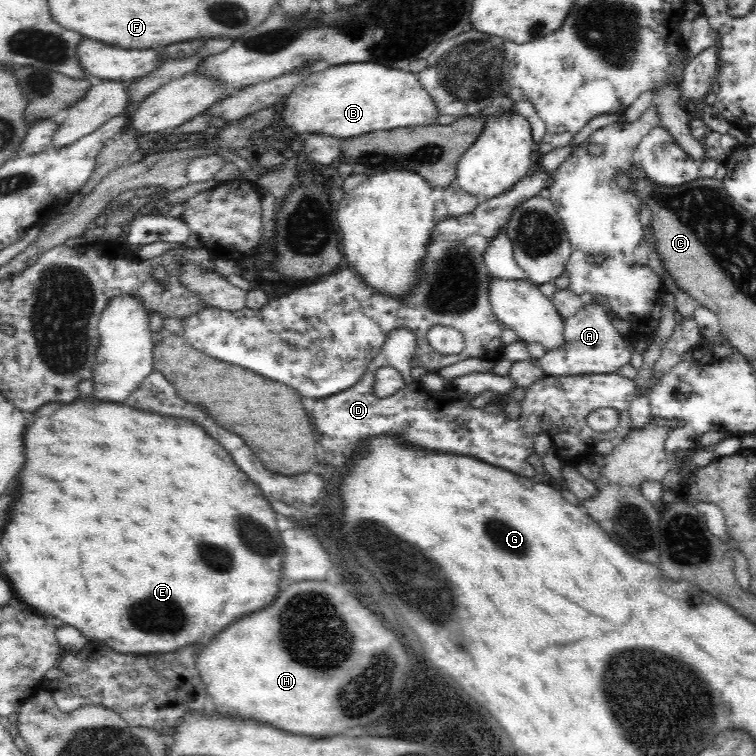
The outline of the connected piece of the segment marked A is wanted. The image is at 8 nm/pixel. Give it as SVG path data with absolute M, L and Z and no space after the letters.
M595 298L593 303L583 306L582 310L576 312L574 316L563 319L563 343L560 348L547 350L545 355L540 358L538 365L542 367L544 374L556 376L584 376L584 375L604 375L616 373L622 366L630 364L630 354L632 350L628 347L630 340L628 336L621 334L612 322L604 315L603 303Z

